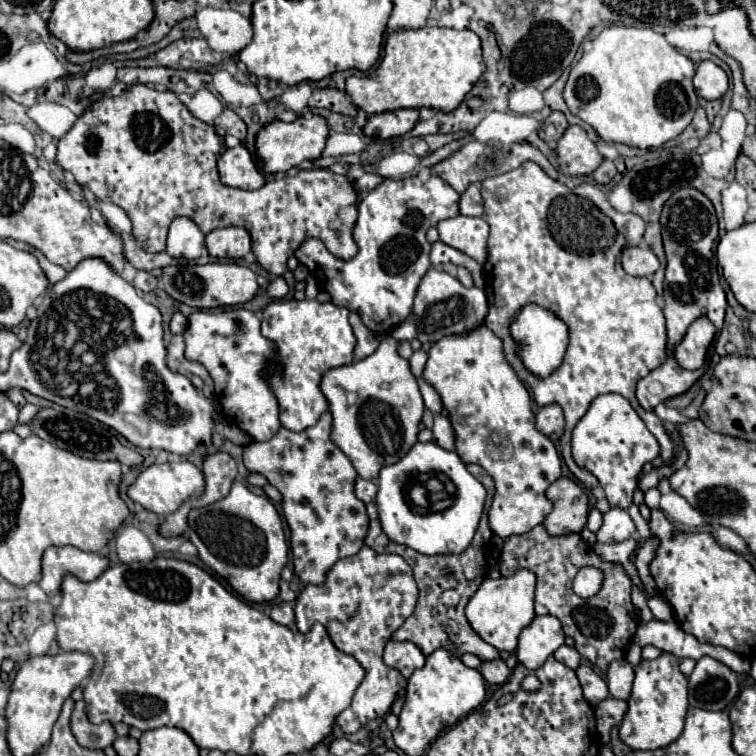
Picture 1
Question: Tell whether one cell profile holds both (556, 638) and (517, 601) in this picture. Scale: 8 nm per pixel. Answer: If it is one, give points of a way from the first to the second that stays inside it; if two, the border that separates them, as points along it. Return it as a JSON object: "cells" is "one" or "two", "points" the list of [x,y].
{"cells":"two","points":[[516,651],[518,646],[518,639],[521,635],[521,632],[525,628],[527,628],[529,624],[531,624],[533,618],[535,618],[536,615]]}

